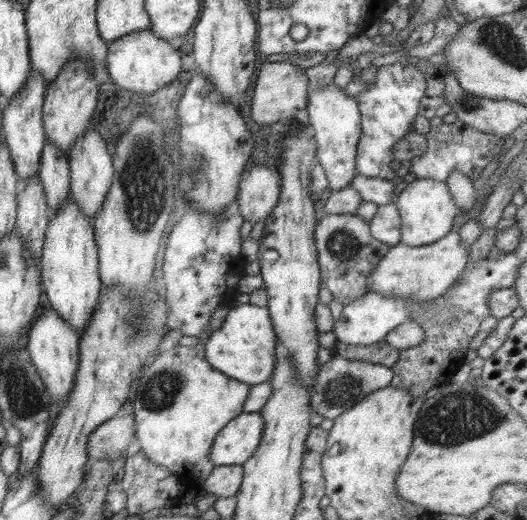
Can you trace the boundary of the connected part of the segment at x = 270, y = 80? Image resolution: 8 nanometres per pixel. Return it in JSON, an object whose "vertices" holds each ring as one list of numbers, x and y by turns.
{"vertices":[[265,62,255,82,251,118,257,124,275,124,293,119,299,110,307,108,310,88,306,70,287,62]]}

